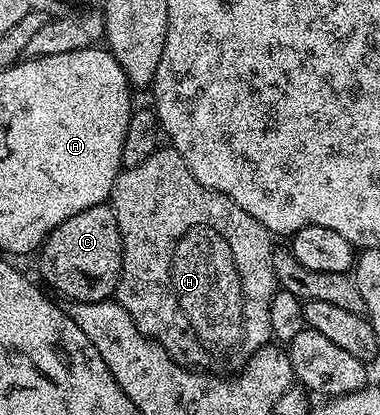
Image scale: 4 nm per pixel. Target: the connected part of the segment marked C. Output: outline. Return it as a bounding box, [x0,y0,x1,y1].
[37,204,122,303]

